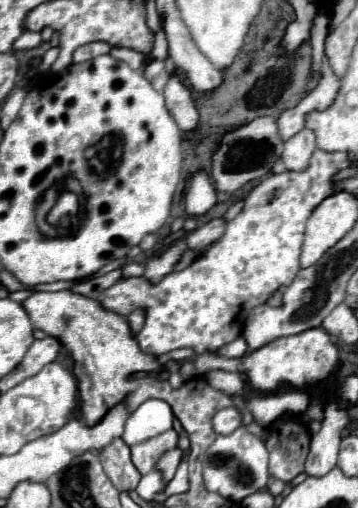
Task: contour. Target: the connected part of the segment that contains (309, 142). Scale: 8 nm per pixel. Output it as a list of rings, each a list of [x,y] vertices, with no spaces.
[[[302,129],[294,137],[290,137],[284,145],[282,161],[288,171],[302,171],[310,163],[310,157],[316,149],[316,139],[310,129]]]

